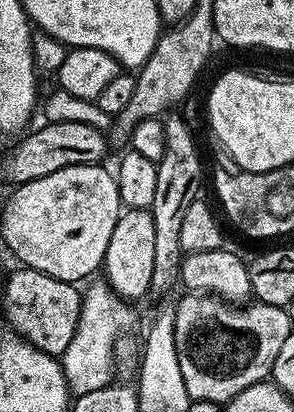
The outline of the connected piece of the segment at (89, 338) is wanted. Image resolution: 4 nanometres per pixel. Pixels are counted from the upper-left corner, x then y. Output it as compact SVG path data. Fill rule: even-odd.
M101 284L82 293L82 310L76 335L72 343L68 343L68 351L64 351L60 358L66 383L74 395L98 391L115 380L114 344L134 321L131 302L119 297L109 284Z

